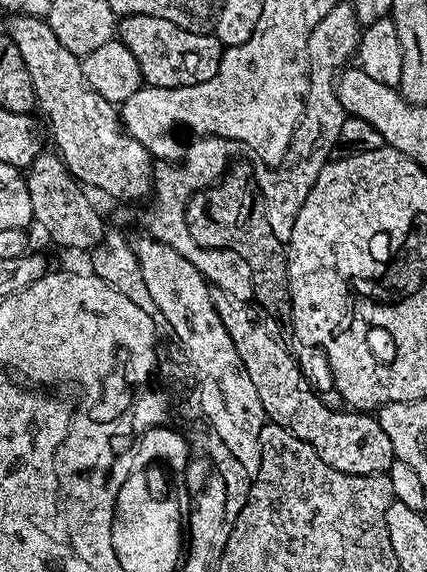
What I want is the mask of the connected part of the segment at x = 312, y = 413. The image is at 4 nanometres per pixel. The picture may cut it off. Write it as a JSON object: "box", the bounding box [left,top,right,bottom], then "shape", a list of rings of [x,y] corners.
{"box":[212,288,395,475],"shape":[[[219,288],[212,290],[212,297],[223,327],[230,335],[247,375],[255,383],[263,411],[272,424],[281,425],[299,439],[311,443],[311,447],[319,451],[323,463],[335,467],[335,471],[351,475],[390,472],[389,468],[395,465],[391,439],[387,439],[387,431],[383,431],[376,416],[369,414],[368,417],[361,413],[365,411],[340,413],[337,409],[328,409],[309,386],[308,379],[301,374],[288,347],[273,334],[275,322],[267,311],[263,311],[256,303],[235,299]]]}

